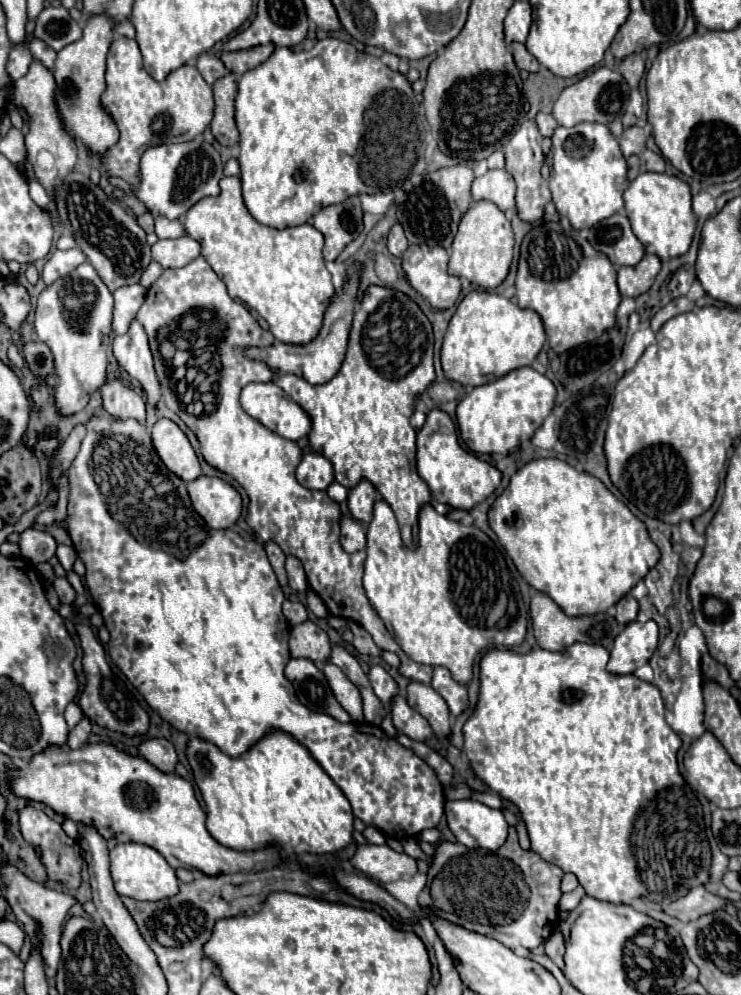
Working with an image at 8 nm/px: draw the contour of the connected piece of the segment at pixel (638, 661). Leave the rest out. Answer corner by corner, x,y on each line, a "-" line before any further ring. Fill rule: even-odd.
654,621
628,623
614,641
608,671
614,675
630,675
650,661
658,645
658,625

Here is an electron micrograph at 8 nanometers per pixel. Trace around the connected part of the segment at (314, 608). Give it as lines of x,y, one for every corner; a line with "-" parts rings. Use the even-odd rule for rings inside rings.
308,589
308,607
310,607
310,611
312,611
316,617
320,617
320,619
326,619
326,617
328,617
326,605
322,603
322,599
320,599
312,589

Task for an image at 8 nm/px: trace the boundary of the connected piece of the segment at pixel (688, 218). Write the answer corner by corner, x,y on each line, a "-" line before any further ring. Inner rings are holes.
640,173
624,191
624,201
632,231
644,245
646,253
658,255
664,261
688,251
696,229
688,183
666,173

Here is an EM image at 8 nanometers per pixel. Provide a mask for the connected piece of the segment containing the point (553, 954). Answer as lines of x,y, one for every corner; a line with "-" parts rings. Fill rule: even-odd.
554,931
550,935
550,939
546,941
546,955
560,967
564,969
564,961
562,961
562,955
564,955
564,939
560,935
560,931

